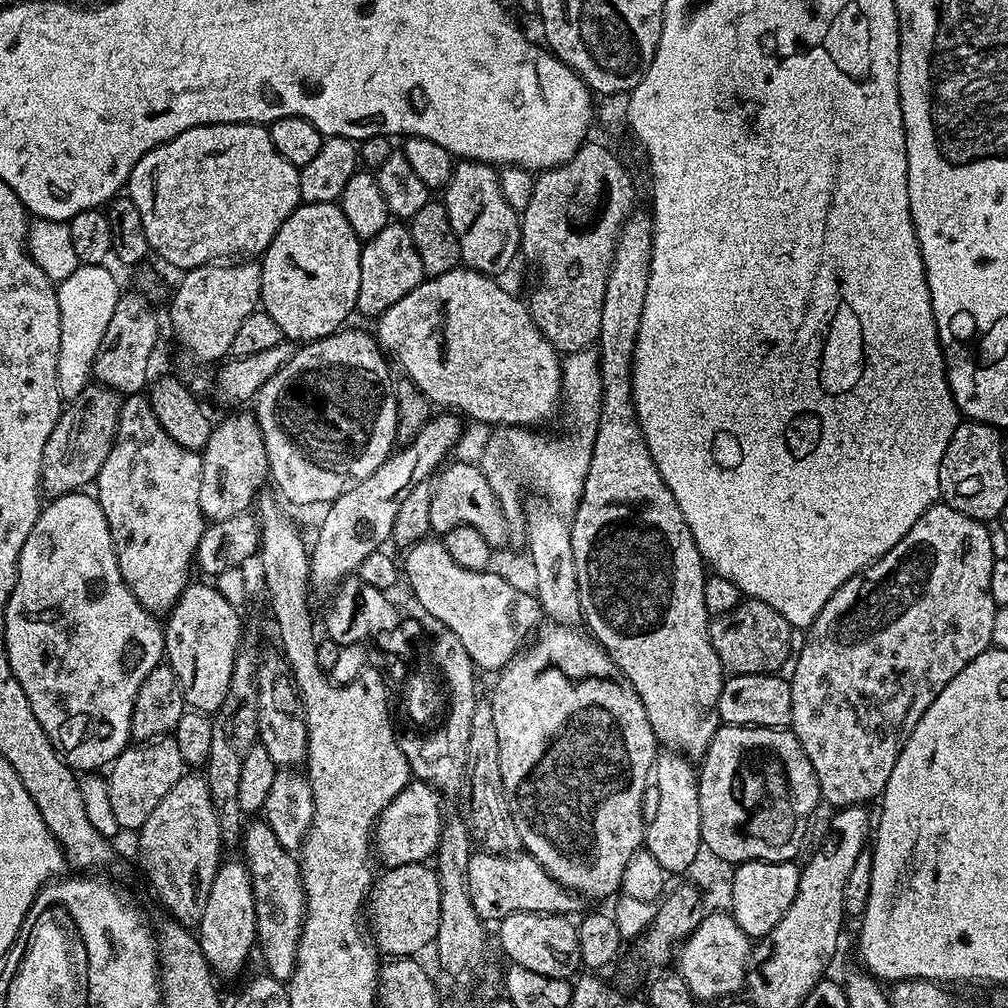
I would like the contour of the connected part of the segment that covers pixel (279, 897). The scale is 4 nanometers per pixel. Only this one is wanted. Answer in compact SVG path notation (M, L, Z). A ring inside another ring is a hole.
M263 822L243 829L242 859L248 865L256 903L256 942L264 955L267 975L285 982L294 974L296 951L304 925L304 887L300 861L274 838L274 830ZM244 852L244 853L243 853Z

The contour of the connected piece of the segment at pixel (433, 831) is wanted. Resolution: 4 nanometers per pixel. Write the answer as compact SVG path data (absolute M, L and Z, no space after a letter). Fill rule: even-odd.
M413 779L401 792L382 810L374 825L374 852L381 865L393 868L407 864L419 864L427 861L439 846L439 838L446 823L444 808L440 805L441 793L421 780Z

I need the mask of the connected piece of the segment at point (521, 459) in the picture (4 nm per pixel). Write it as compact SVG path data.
M583 348L580 352L570 352L563 357L562 367L560 370L560 387L562 389L562 404L566 409L568 408L568 436L543 436L540 430L533 430L528 426L500 426L495 429L496 432L488 441L484 444L484 453L481 454L480 460L478 459L478 466L484 472L486 482L490 482L490 490L494 490L494 494L498 498L500 508L504 512L505 518L507 518L509 525L516 526L516 523L520 524L522 520L522 504L520 508L520 495L523 494L524 488L533 488L536 494L539 494L547 503L560 513L561 516L568 518L575 512L577 506L580 504L580 495L584 489L584 483L586 482L586 474L588 473L588 467L590 466L590 454L592 453L592 447L594 446L594 438L596 437L596 431L598 430L598 422L600 421L600 402L604 399L604 385L600 379L600 358L599 355L592 348Z

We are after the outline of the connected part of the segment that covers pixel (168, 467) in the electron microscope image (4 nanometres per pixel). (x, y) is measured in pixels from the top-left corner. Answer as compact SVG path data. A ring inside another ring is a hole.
M128 394L123 397L116 436L112 439L112 449L102 462L100 473L96 475L94 495L110 526L118 570L134 598L138 598L140 605L153 614L171 612L177 598L190 583L188 567L193 567L196 548L200 545L206 527L198 506L201 459L200 452L191 452L188 448L178 446L178 442L174 442L174 438L162 430L162 426L152 416L147 395Z

